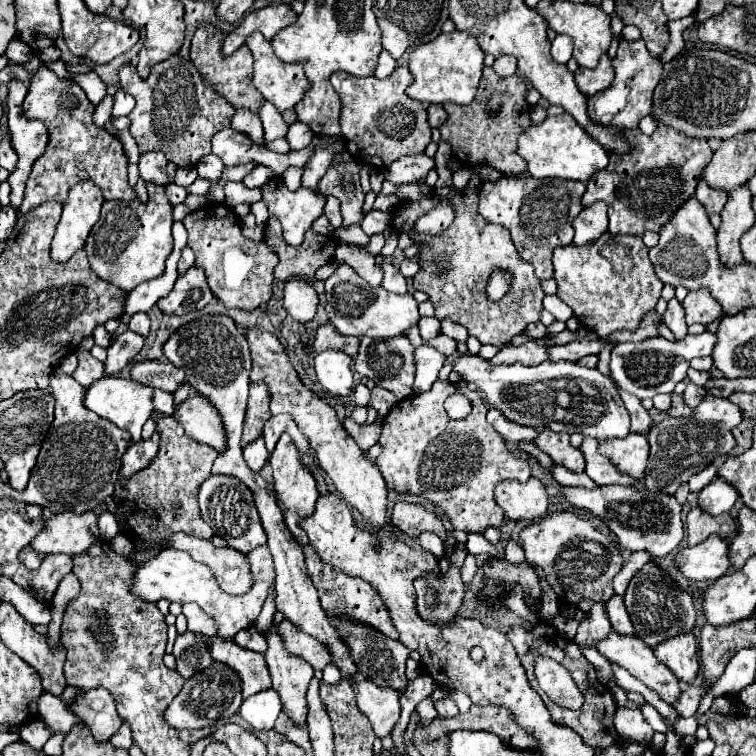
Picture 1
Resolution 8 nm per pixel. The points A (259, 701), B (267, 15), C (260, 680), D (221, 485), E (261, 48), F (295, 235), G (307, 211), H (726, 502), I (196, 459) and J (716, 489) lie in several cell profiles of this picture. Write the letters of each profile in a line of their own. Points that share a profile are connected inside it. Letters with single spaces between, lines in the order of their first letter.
A
B
C
D
E
F G
H J
I

